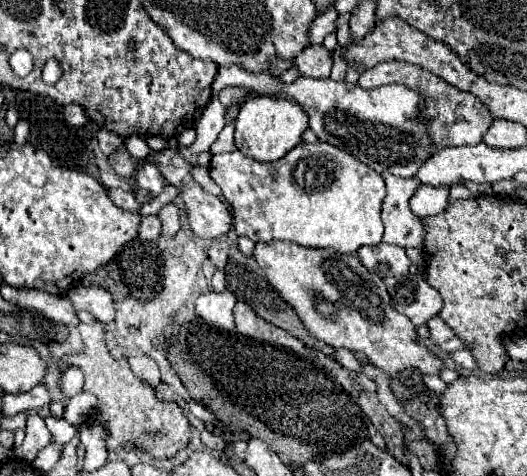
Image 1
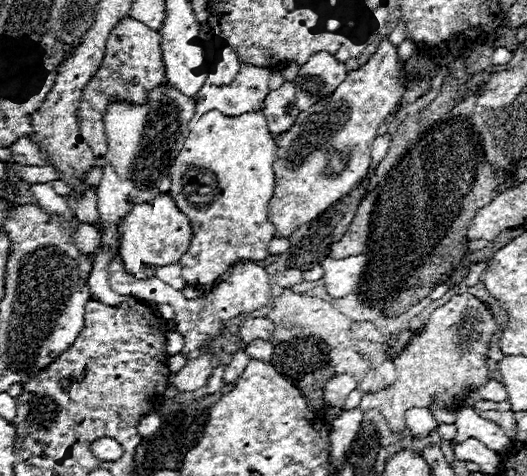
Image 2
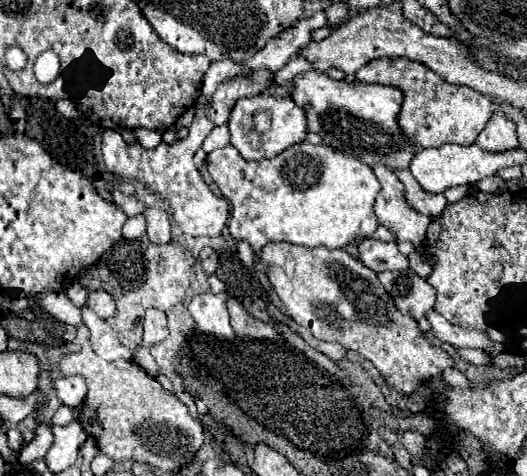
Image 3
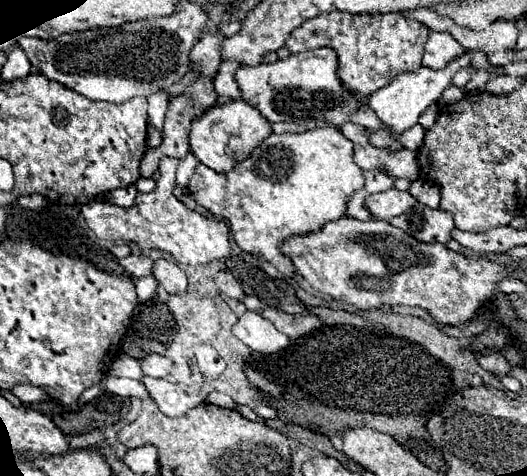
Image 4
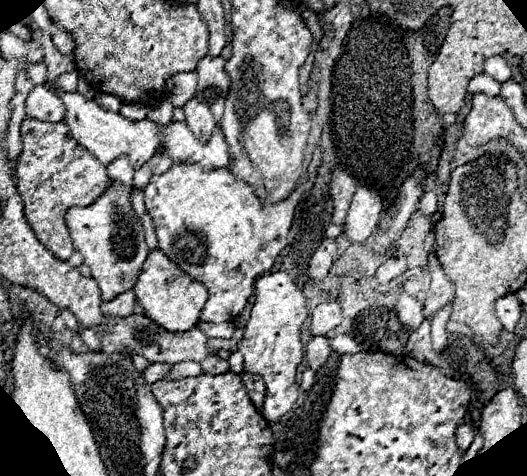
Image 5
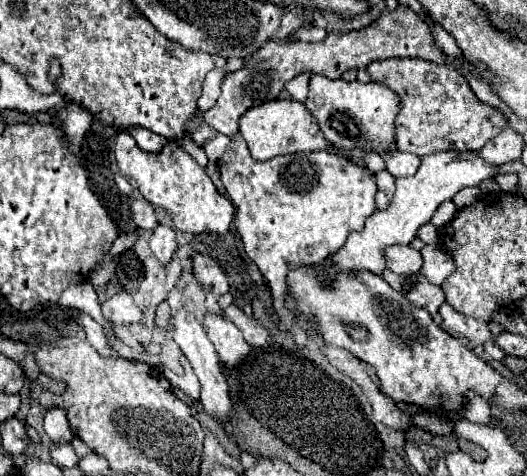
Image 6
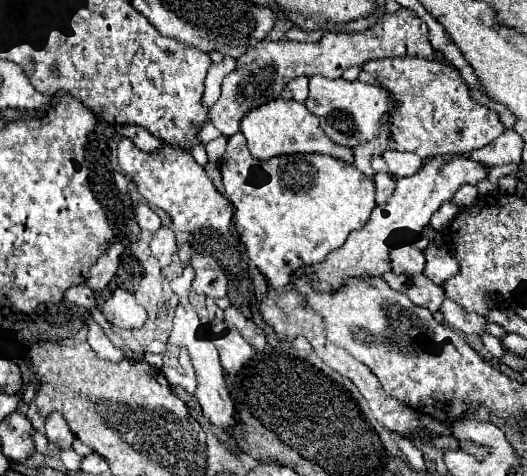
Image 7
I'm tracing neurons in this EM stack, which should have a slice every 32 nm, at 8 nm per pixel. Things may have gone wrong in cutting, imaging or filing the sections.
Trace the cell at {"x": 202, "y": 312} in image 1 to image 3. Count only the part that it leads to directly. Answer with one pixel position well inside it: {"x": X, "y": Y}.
{"x": 209, "y": 310}

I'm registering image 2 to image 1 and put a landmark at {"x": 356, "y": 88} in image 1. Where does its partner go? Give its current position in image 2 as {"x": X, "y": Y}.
{"x": 108, "y": 158}

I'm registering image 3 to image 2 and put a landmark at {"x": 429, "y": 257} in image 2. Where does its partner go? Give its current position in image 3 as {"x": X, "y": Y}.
{"x": 224, "y": 397}

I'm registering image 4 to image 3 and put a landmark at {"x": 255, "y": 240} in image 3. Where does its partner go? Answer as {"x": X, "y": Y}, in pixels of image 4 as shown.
{"x": 264, "y": 243}

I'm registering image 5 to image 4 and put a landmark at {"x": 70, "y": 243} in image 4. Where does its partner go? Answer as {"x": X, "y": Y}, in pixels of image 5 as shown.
{"x": 310, "y": 426}

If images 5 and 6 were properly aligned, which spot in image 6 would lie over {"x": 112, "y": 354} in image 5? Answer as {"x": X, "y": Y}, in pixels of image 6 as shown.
{"x": 264, "y": 47}

